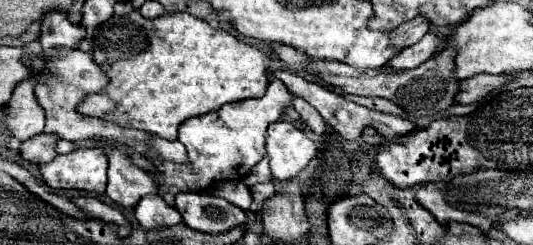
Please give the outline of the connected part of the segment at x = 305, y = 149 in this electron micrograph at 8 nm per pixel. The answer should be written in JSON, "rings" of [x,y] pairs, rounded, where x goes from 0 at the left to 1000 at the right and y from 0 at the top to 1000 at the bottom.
{"rings":[[[522,490],[514,506],[503,514],[499,539],[499,637],[507,645],[507,702],[514,735],[544,735],[552,718],[559,718],[578,669],[582,653],[593,637],[593,588],[555,514],[548,514],[544,498]]]}

